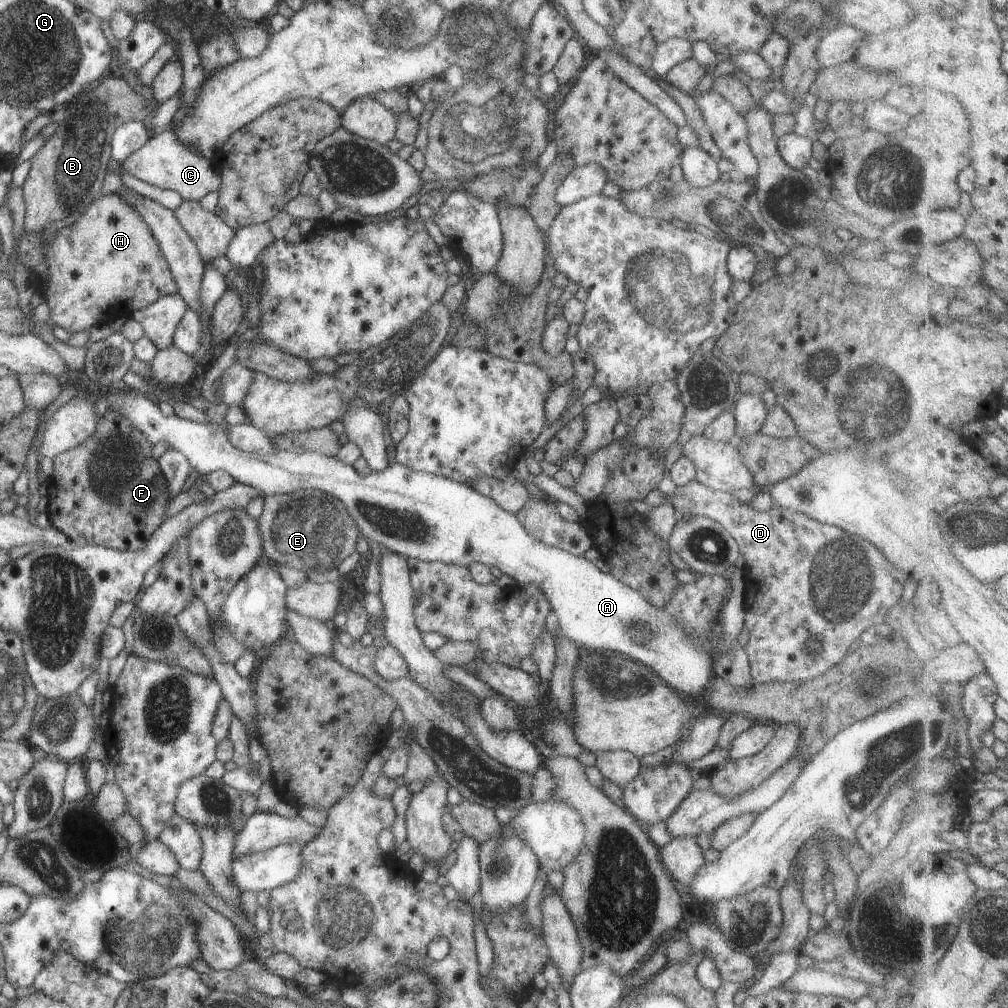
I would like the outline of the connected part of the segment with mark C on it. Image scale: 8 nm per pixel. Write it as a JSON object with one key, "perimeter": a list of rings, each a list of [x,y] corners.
{"perimeter":[[[169,128],[149,136],[148,140],[138,147],[120,164],[124,173],[160,190],[177,192],[185,201],[197,201],[209,192],[216,192],[220,186],[220,175],[212,170],[211,161],[201,155],[195,155],[183,145]]]}

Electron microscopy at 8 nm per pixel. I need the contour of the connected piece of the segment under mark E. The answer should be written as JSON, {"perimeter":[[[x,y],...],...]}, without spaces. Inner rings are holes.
{"perimeter":[[[302,489],[285,495],[263,496],[263,510],[257,518],[262,554],[271,561],[307,574],[336,568],[355,551],[359,536],[343,506],[333,496],[316,489]]]}

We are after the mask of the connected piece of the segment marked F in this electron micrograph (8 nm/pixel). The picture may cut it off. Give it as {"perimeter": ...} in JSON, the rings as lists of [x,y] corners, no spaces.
{"perimeter":[[[107,408],[103,416],[99,417],[94,429],[94,432],[84,442],[81,442],[73,449],[57,454],[52,459],[53,472],[47,478],[47,507],[46,515],[49,519],[50,525],[62,534],[67,536],[68,541],[71,541],[76,547],[83,547],[86,545],[98,545],[109,549],[116,549],[119,551],[137,551],[142,550],[152,533],[162,524],[164,520],[164,512],[168,506],[170,495],[168,494],[168,487],[166,479],[163,477],[158,463],[150,456],[151,444],[135,429],[129,422],[125,421],[119,414]]]}

